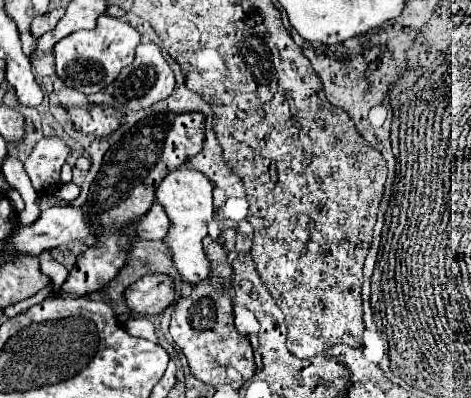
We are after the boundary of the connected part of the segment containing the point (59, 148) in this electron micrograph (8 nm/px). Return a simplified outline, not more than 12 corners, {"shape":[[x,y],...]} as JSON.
{"shape":[[41,138],[25,172],[37,194],[59,186],[67,146],[59,138]]}

